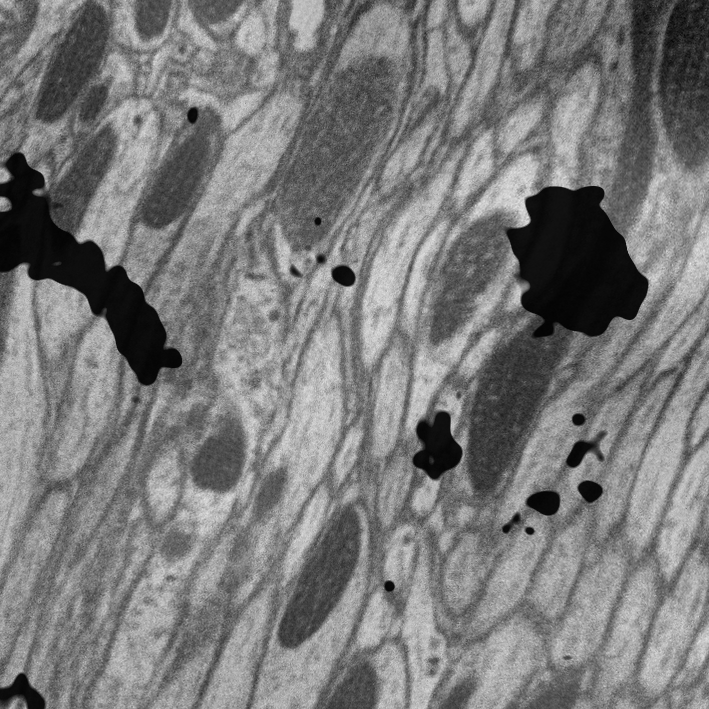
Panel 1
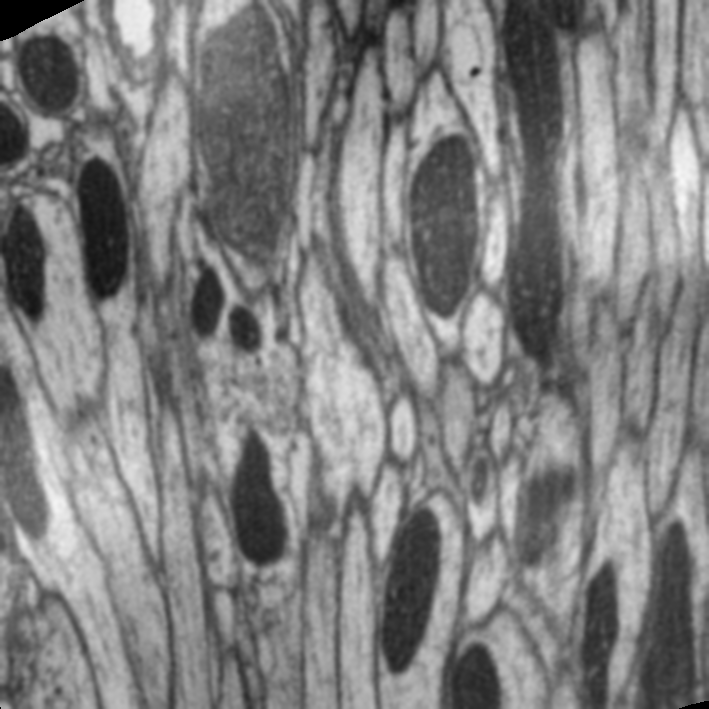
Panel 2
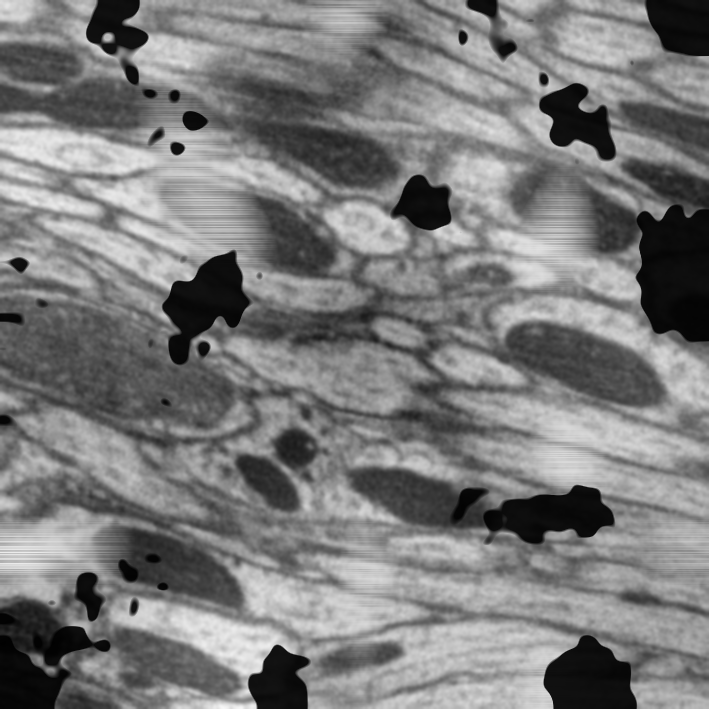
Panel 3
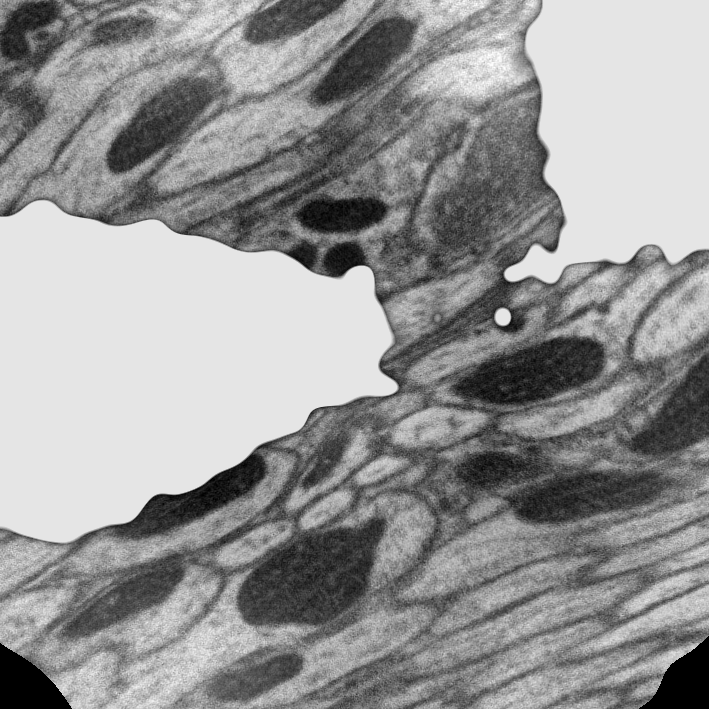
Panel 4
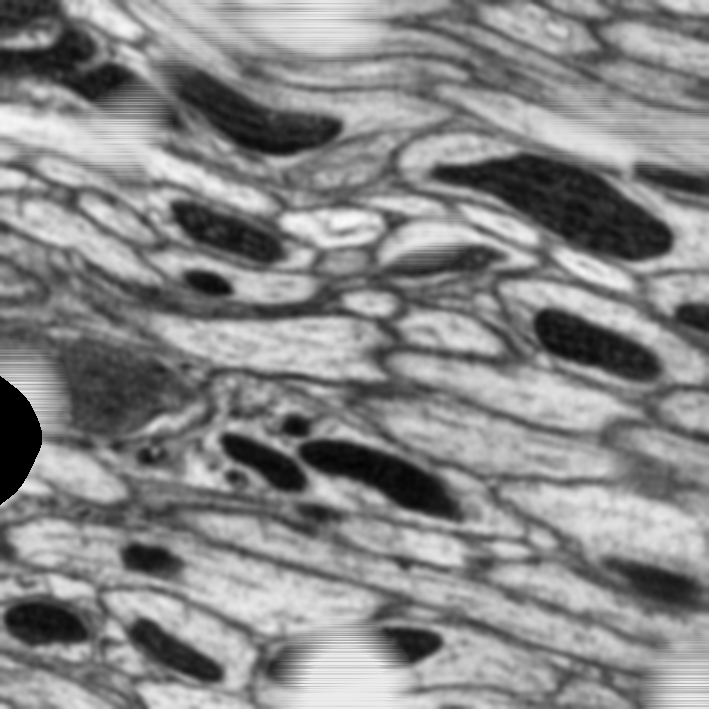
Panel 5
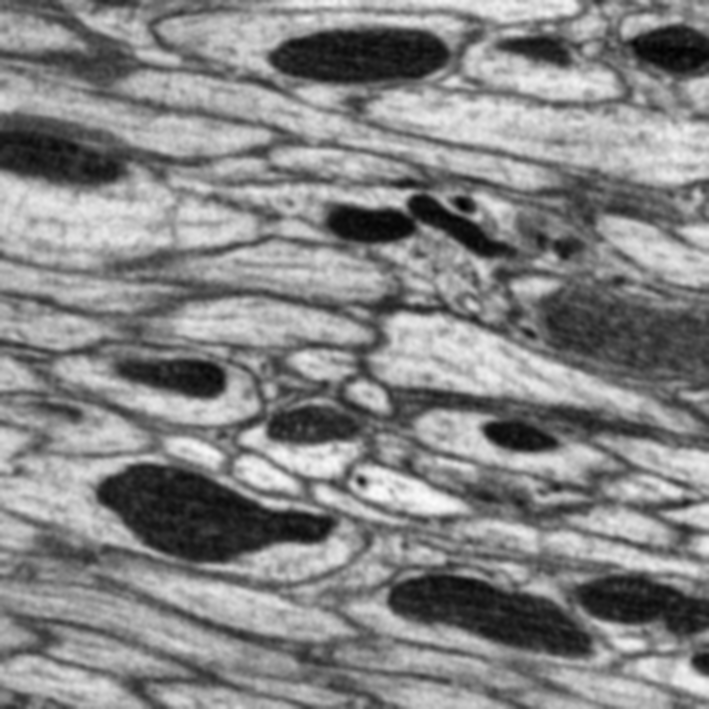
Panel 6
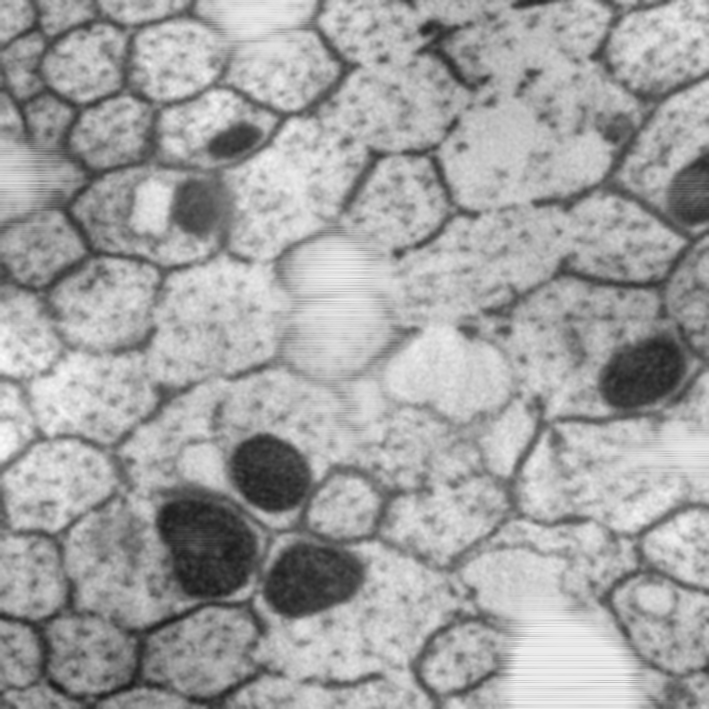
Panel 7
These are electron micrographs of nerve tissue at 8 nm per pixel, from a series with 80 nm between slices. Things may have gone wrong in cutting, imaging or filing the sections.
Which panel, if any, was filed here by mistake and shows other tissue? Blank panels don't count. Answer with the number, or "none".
7

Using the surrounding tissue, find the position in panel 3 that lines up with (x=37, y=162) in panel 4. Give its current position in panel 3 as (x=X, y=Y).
(x=464, y=691)

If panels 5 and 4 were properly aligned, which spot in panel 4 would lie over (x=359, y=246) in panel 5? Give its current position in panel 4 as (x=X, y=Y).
(x=414, y=412)

